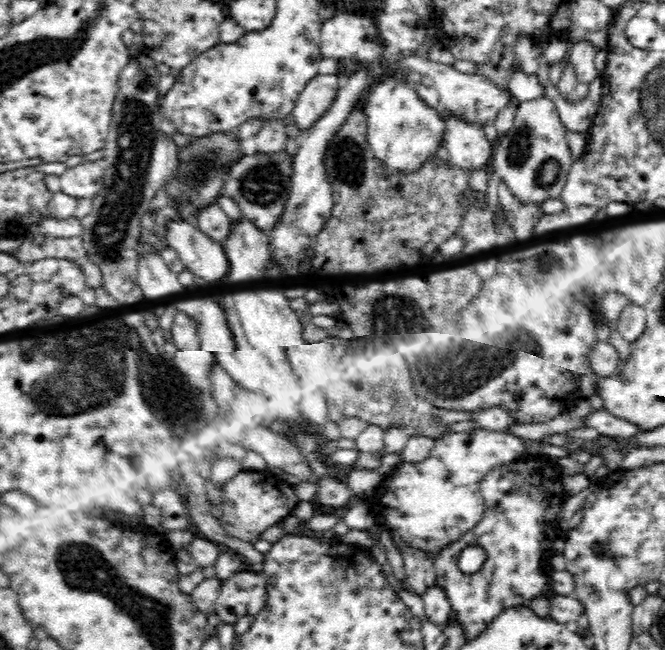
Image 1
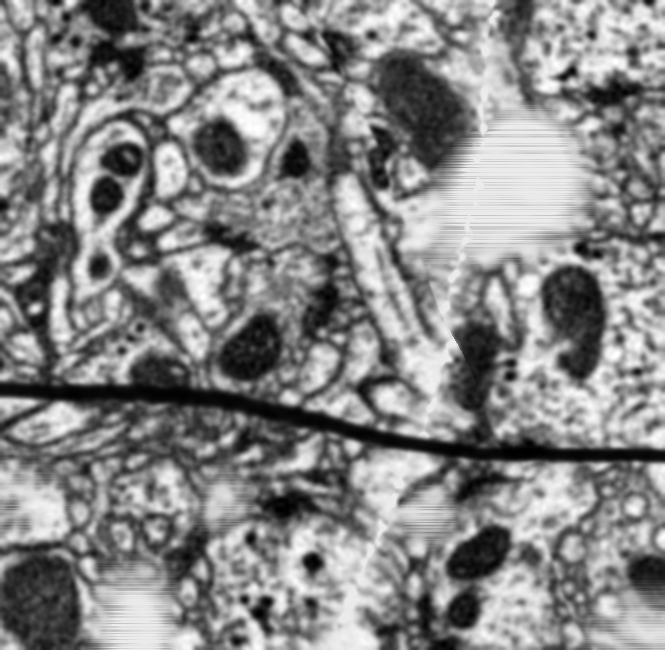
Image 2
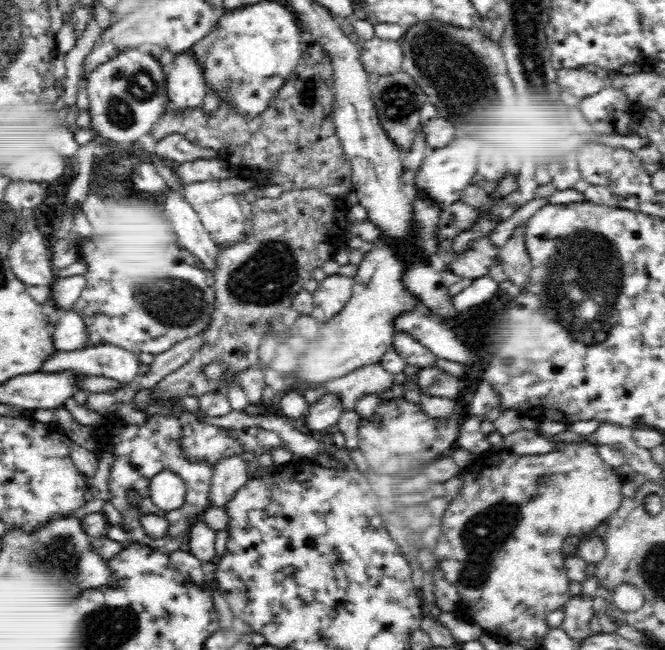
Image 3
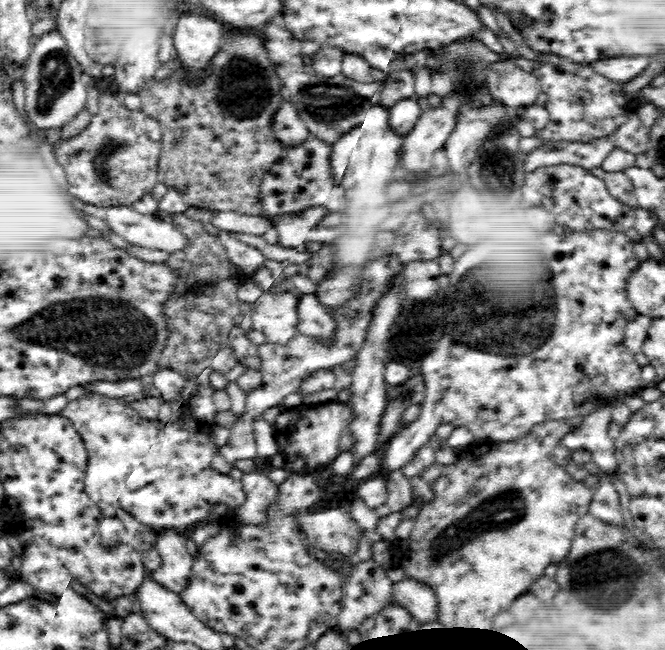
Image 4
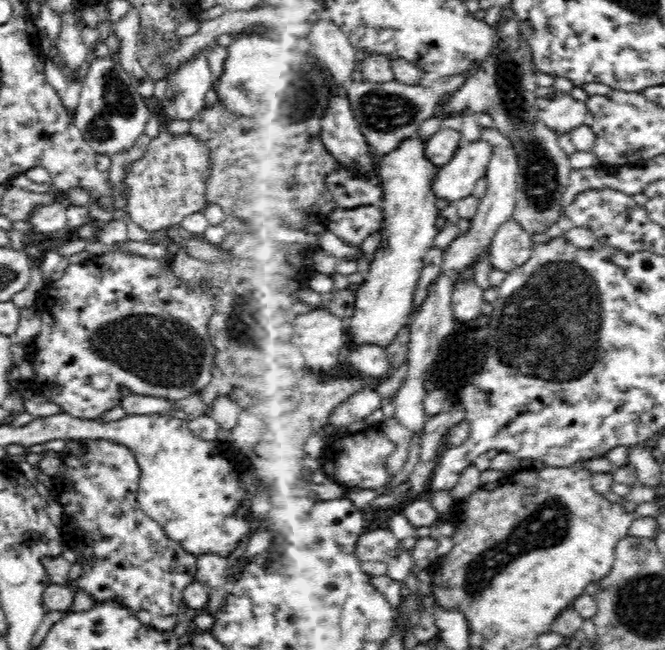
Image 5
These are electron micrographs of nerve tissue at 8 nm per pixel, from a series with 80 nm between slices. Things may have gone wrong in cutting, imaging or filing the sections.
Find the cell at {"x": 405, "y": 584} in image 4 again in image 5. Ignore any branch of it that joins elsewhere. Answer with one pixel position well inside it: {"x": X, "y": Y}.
{"x": 453, "y": 628}

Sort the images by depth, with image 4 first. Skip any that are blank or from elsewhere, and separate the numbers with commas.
4, 5, 1, 3, 2

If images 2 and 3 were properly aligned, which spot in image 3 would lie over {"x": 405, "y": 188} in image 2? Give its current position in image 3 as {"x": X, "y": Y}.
{"x": 427, "y": 149}

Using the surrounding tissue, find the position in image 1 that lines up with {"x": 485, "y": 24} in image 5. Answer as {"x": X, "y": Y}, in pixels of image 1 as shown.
{"x": 156, "y": 88}

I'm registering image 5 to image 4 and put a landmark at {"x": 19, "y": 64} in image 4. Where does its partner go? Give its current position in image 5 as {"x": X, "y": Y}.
{"x": 75, "y": 81}

